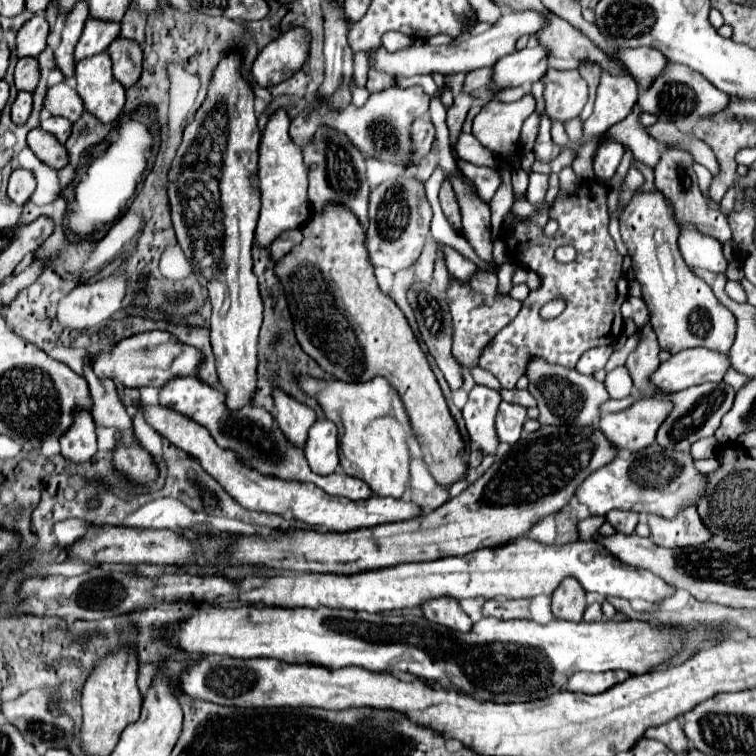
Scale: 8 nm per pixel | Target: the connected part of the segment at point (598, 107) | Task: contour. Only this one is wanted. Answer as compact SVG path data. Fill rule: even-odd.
M602 73L594 113L584 121L584 141L624 121L638 101L638 87L630 77L606 77Z

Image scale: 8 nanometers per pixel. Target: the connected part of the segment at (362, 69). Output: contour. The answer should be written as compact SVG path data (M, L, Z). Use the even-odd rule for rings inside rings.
M354 53L354 81L360 87L366 87L368 75L368 57L364 53Z

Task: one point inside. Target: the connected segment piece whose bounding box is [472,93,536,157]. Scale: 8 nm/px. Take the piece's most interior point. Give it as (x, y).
(497, 126)

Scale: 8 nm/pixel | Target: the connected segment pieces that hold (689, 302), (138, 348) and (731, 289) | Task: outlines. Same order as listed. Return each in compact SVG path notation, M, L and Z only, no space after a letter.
M660 193L634 195L632 201L626 205L626 209L620 213L620 233L622 233L624 245L628 249L628 255L632 257L634 279L642 285L644 303L650 311L650 325L658 337L660 349L678 353L682 349L706 347L706 349L728 353L728 349L732 347L734 337L736 337L736 317L716 299L710 285L704 283L700 277L696 277L690 271L690 267L686 265L680 249L678 249L680 229L674 221L674 215L670 213L670 209L666 205L666 199L662 199Z
M148 331L148 333L138 333L134 337L122 339L112 353L96 353L94 355L94 371L98 377L110 377L124 387L162 387L170 379L176 377L188 377L196 375L200 367L202 355L196 347L180 343L172 333L168 331Z
M728 281L728 283L726 283L726 293L728 293L734 301L740 301L740 303L746 301L746 293L744 293L744 289L742 289L742 285L740 285L738 281Z

